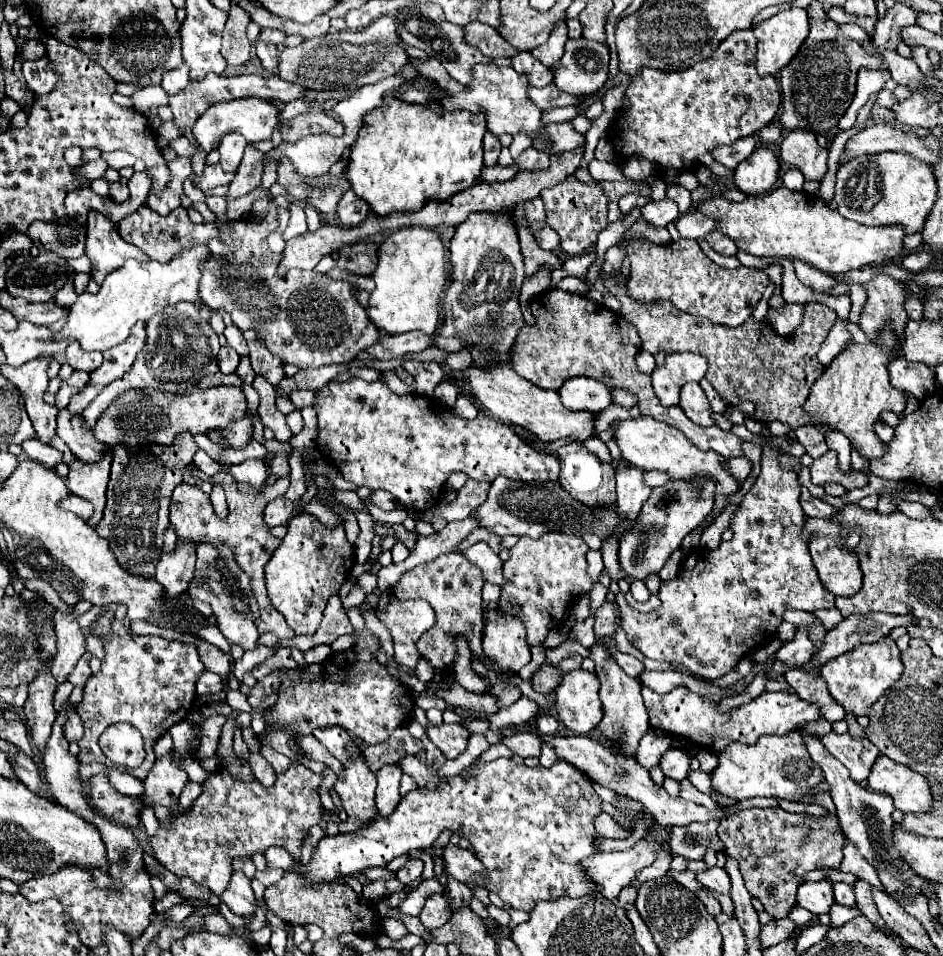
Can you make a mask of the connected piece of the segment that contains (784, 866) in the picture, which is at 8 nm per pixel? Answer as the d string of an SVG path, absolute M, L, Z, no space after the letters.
M749 808L749 810L737 810L733 816L719 822L719 838L723 838L725 852L735 856L741 868L741 874L745 878L745 886L751 896L759 898L765 912L771 918L787 918L791 908L795 906L795 890L803 882L803 876L817 868L837 868L843 858L843 842L841 826L835 816L827 814L825 818L809 820L803 814L791 814L781 808Z

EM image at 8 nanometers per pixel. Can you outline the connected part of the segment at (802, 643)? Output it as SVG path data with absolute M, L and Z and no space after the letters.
M799 626L799 632L795 636L795 640L785 642L777 652L775 652L775 660L783 662L787 668L801 668L809 662L809 658L813 656L813 652L817 650L817 646L807 640L807 626Z

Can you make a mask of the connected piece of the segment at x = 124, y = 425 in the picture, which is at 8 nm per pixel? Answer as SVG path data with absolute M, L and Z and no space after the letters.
M213 386L213 388L195 388L187 394L171 394L157 390L155 394L141 394L139 390L127 390L117 396L109 408L99 416L93 426L95 440L119 446L121 442L131 450L137 446L149 444L173 444L175 436L181 432L205 434L207 430L227 426L231 420L245 416L247 400L243 392L235 386Z

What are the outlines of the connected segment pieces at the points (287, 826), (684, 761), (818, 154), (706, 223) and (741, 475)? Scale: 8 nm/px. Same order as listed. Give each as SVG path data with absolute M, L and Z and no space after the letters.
M291 764L285 772L277 774L271 790L259 780L241 782L221 768L203 782L203 792L191 810L173 812L169 816L171 828L149 836L151 852L175 876L189 876L195 884L221 896L231 878L231 862L239 854L255 854L265 852L269 846L281 846L299 862L301 842L307 830L323 816L319 800L321 782L321 774L311 772L303 764Z
M669 748L669 750L661 756L659 768L663 770L663 774L665 774L667 778L683 780L683 778L687 778L687 772L689 772L689 758L687 758L685 752L681 752L681 750L677 750L677 748Z
M791 130L779 146L779 158L787 166L799 168L807 180L821 180L827 174L827 150L821 148L813 132Z
M691 210L687 214L681 214L675 220L675 228L679 232L681 238L703 238L705 234L709 234L711 230L715 230L715 220L703 216L697 210Z
M733 458L733 460L727 460L727 468L735 474L735 478L739 478L739 482L745 482L745 478L749 476L751 468L753 468L753 462L749 458Z

